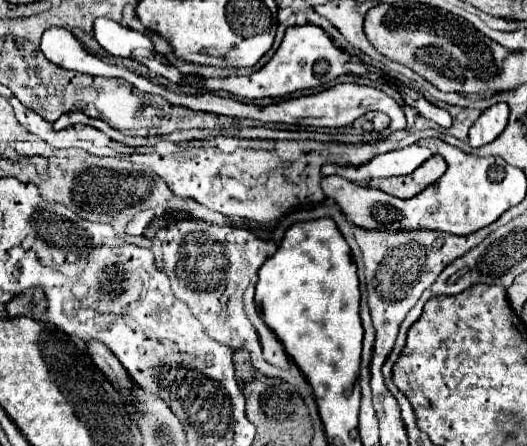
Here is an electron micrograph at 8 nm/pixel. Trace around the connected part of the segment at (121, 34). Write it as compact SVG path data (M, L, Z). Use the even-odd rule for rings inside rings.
M97 18L93 26L95 40L113 56L133 58L145 64L151 72L165 76L171 82L179 82L179 70L173 68L163 54L157 54L147 34L135 32L109 18Z

